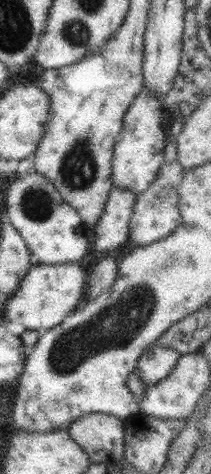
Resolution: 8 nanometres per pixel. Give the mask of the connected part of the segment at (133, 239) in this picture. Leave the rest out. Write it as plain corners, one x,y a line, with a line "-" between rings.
165,162
160,168
158,177
143,192
135,192
136,203
133,205
132,217
130,218
130,235
128,240
134,245
150,245
155,241
164,239
171,235
179,226
182,226
183,219
179,212
179,191
177,186
181,182
184,168
178,163

